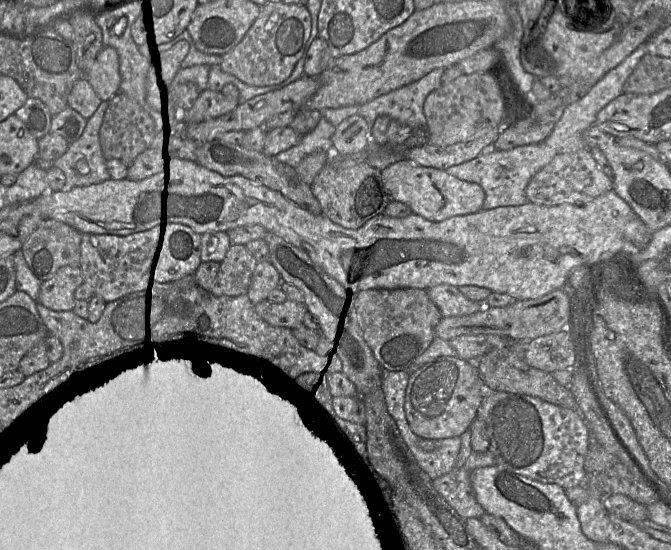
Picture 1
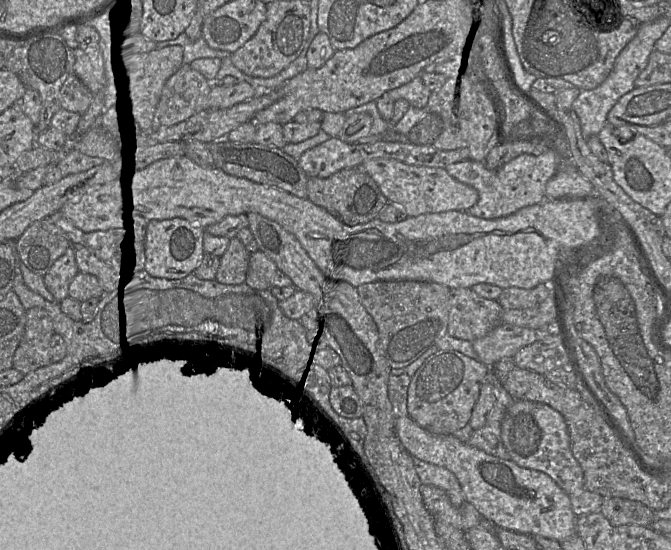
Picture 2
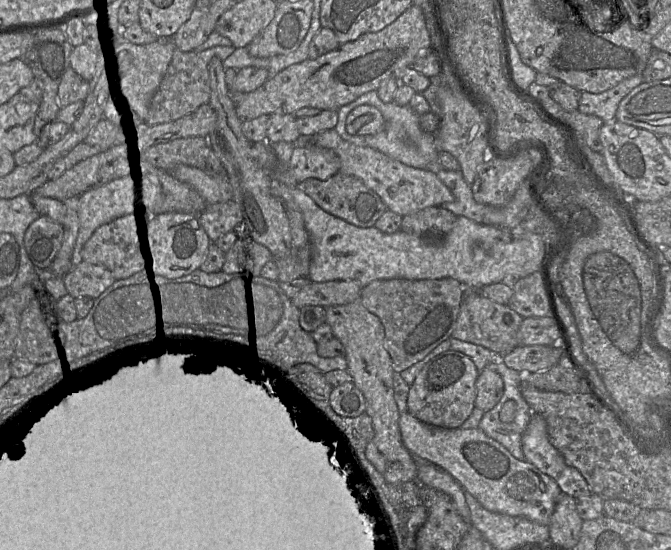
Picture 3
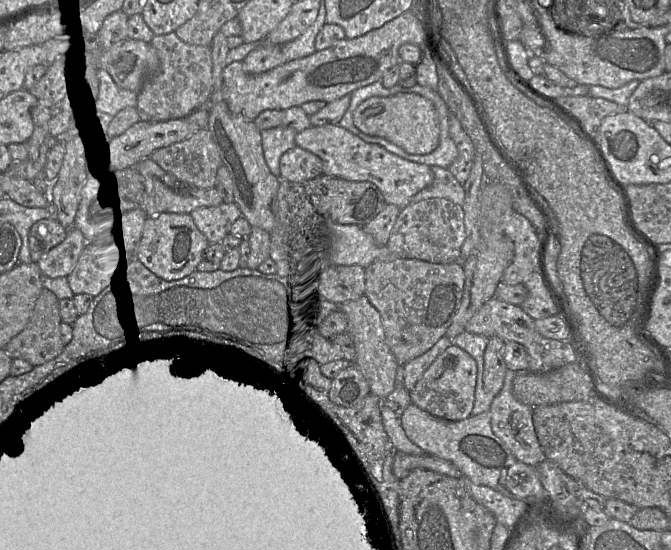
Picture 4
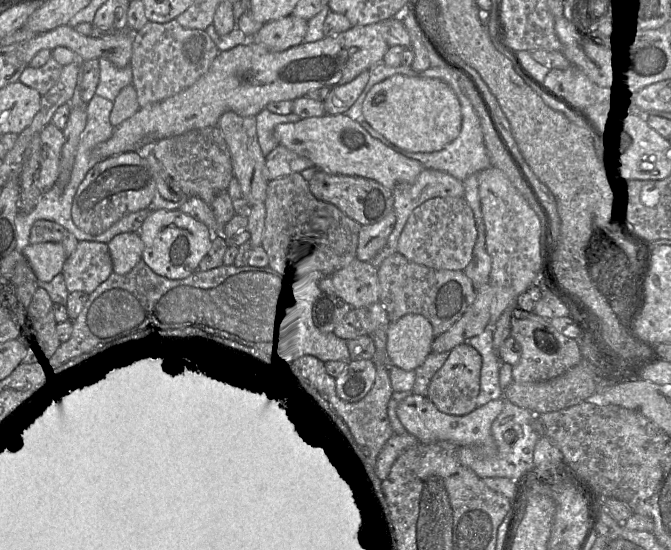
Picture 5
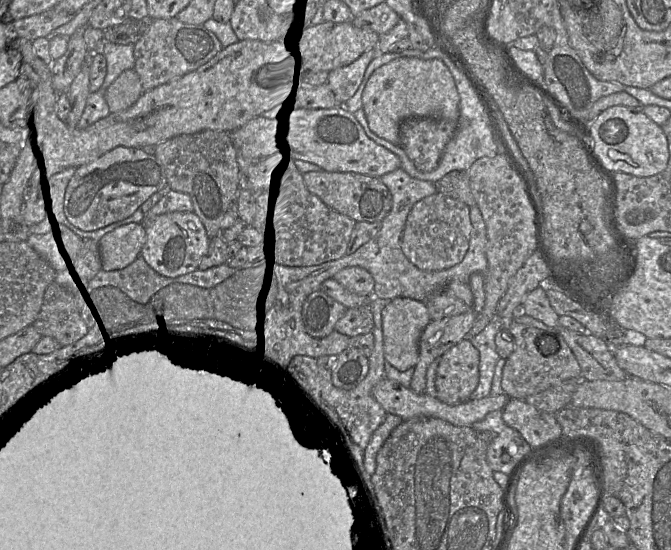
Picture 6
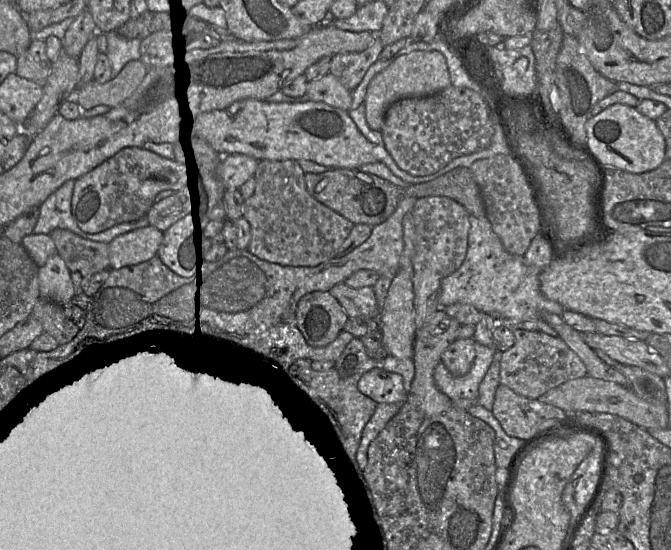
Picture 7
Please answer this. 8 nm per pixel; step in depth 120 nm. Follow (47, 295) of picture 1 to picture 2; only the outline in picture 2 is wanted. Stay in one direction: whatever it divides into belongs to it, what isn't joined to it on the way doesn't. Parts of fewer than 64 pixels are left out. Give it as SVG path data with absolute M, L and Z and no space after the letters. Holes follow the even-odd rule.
M69 246L43 277L45 286L57 303L68 297L69 284L78 272L74 250Z

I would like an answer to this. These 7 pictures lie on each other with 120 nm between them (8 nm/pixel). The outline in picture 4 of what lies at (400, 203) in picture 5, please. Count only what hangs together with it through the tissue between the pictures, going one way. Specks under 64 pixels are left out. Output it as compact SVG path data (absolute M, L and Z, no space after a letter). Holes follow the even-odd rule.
M433 166L433 182L430 186L413 196L409 204L428 199L446 199L452 203L463 206L465 192L462 185L455 179L448 169Z

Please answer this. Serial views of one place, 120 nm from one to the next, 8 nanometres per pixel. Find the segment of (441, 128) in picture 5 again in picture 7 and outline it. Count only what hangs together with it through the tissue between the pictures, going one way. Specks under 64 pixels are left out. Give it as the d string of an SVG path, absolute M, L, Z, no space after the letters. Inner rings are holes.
M412 51L399 56L392 64L375 75L365 97L365 116L372 130L381 131L388 108L403 98L432 96L452 85L446 59L439 51Z

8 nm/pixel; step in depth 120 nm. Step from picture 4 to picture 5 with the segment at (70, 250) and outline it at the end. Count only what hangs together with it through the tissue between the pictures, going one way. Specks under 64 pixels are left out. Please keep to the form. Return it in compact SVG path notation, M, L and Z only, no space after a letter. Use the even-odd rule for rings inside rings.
M56 242L30 243L22 253L39 282L49 282L61 273L67 259L64 247Z

